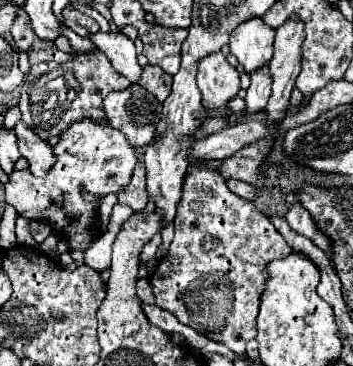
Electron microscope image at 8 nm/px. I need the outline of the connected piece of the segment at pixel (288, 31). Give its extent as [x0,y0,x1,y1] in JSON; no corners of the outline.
[267,18,305,122]

